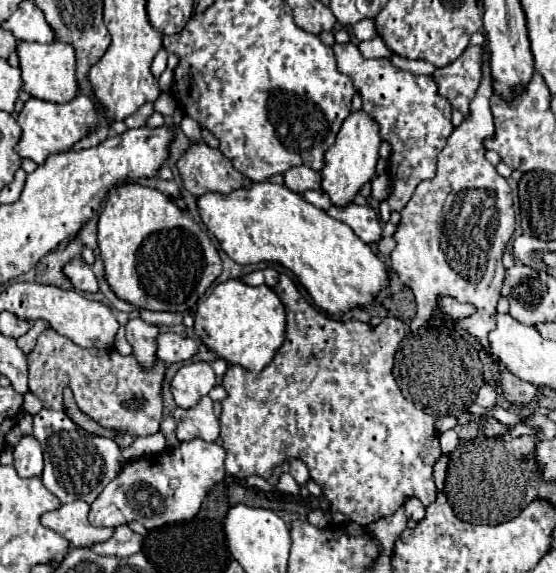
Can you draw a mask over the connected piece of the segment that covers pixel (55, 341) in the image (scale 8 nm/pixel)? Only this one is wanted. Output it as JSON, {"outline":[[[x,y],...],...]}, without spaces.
{"outline":[[[45,329],[37,339],[35,351],[27,355],[27,365],[29,389],[45,409],[63,409],[60,407],[62,391],[65,387],[71,387],[79,409],[99,425],[129,433],[133,439],[159,431],[159,423],[163,419],[163,363],[157,363],[151,371],[145,371],[133,355],[123,357],[117,349],[85,349],[75,345],[69,337],[59,335],[55,329]]]}

